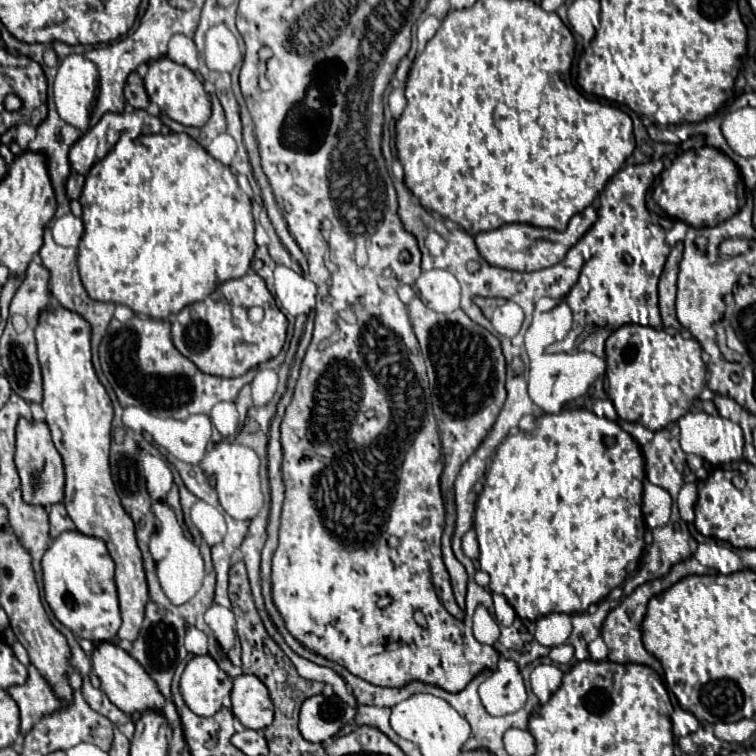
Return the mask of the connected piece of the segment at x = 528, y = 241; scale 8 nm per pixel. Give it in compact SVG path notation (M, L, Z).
M589 206L589 208L585 208L583 212L579 212L571 218L565 232L543 230L543 228L537 228L537 226L529 226L529 224L505 224L497 230L477 234L475 244L477 244L481 258L485 262L489 262L491 266L517 270L517 272L533 272L533 270L549 268L553 264L561 262L563 256L567 254L567 250L573 244L577 244L595 222L597 222L597 206Z

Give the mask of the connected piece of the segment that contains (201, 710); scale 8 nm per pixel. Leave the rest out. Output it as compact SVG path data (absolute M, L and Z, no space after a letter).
M195 656L181 676L181 696L197 716L213 716L231 694L231 680L211 656Z

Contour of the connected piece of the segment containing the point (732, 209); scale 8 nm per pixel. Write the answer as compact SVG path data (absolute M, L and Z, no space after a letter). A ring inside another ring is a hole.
M703 146L699 150L683 152L671 162L665 172L661 172L653 198L663 208L663 212L675 220L685 220L695 228L717 226L721 220L727 220L729 216L739 212L739 180L739 168L729 156L725 156L713 146Z

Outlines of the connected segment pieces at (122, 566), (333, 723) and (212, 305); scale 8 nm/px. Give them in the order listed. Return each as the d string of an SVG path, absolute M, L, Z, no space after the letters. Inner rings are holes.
M51 302L39 314L35 338L43 372L43 410L47 414L53 444L65 464L67 486L63 504L81 534L101 538L107 544L107 550L115 562L115 582L123 618L117 636L133 642L141 628L143 610L149 596L141 564L141 550L135 542L135 526L129 514L123 510L111 480L109 440L113 406L91 362L91 326L81 314L61 306L59 302Z
M315 694L301 706L299 730L309 742L325 742L335 738L343 728L343 714L345 702L341 698L325 698L323 694Z
M249 272L243 278L221 284L205 302L185 306L171 324L171 338L175 348L201 372L237 378L281 352L287 338L287 318L277 308L263 278ZM251 306L261 306L265 310L265 318L259 324L251 324L247 318Z

